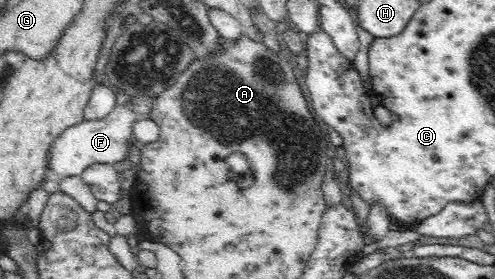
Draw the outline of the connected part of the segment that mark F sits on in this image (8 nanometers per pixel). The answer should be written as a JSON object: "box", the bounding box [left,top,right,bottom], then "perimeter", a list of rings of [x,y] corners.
{"box":[49,95,152,179],"perimeter":[[[146,95],[136,101],[120,103],[101,120],[82,121],[74,123],[74,126],[66,127],[54,140],[49,149],[49,168],[55,171],[60,179],[78,177],[94,164],[116,164],[124,161],[130,151],[130,143],[134,143],[132,137],[132,125],[137,121],[138,115],[147,115],[151,109],[152,100]]]}

